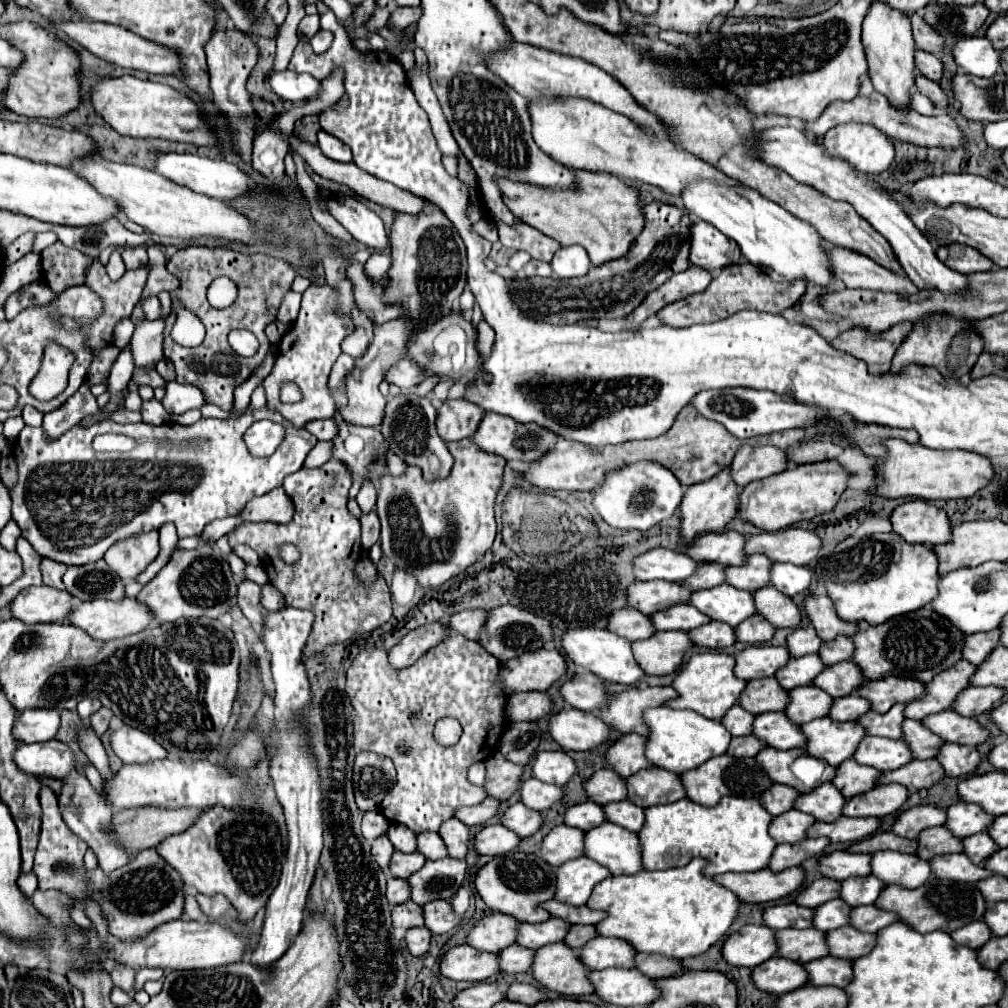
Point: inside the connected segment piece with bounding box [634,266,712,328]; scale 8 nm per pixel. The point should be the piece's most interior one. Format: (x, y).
(693, 280)

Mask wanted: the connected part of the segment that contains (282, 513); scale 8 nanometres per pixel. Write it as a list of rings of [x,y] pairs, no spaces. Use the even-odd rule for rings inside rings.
[[[274,488],[264,496],[252,498],[238,514],[244,522],[278,522],[286,524],[294,516],[294,502],[288,498],[284,488]]]

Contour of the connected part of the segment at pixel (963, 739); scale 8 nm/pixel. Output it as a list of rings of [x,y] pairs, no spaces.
[[[942,710],[926,716],[922,726],[940,736],[944,742],[956,742],[964,746],[978,746],[988,738],[988,732],[974,718],[958,716],[952,710]]]

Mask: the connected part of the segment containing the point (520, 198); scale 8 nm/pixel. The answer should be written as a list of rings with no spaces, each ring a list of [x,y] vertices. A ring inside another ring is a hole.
[[[602,172],[574,174],[578,180],[578,190],[574,192],[546,192],[544,188],[530,188],[528,184],[510,184],[510,180],[502,180],[506,206],[520,220],[538,228],[542,234],[554,238],[562,246],[582,246],[594,266],[626,256],[630,244],[644,228],[638,186],[630,186],[630,182],[616,176],[606,176]]]

